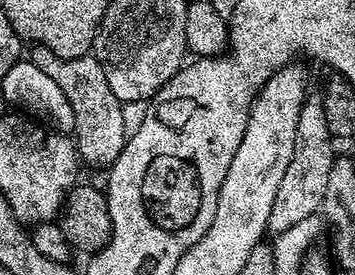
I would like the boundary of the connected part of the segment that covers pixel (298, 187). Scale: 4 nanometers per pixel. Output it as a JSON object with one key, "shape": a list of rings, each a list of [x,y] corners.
{"shape":[[[306,96],[299,111],[299,127],[295,127],[295,155],[291,155],[291,163],[287,163],[287,171],[283,171],[283,180],[279,182],[279,191],[275,191],[268,227],[270,234],[284,235],[295,223],[314,216],[324,206],[327,178],[335,160],[333,144],[335,138],[327,127],[320,96]]]}

